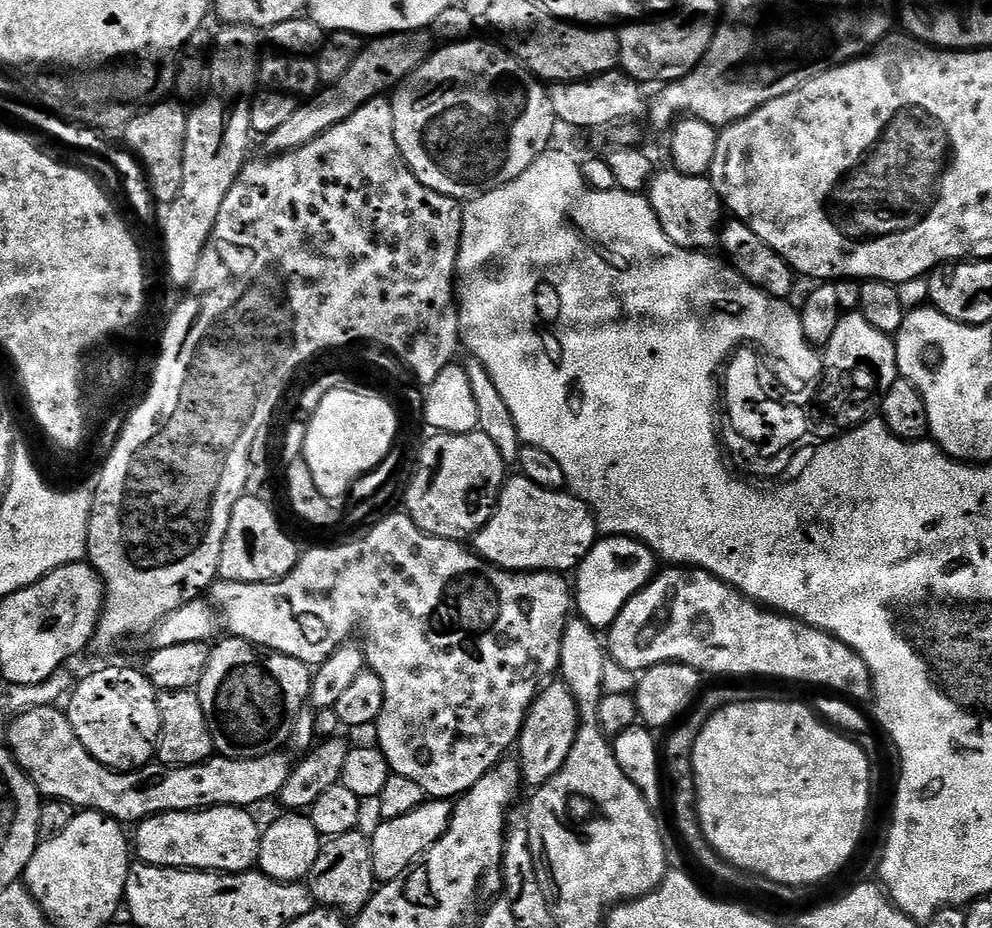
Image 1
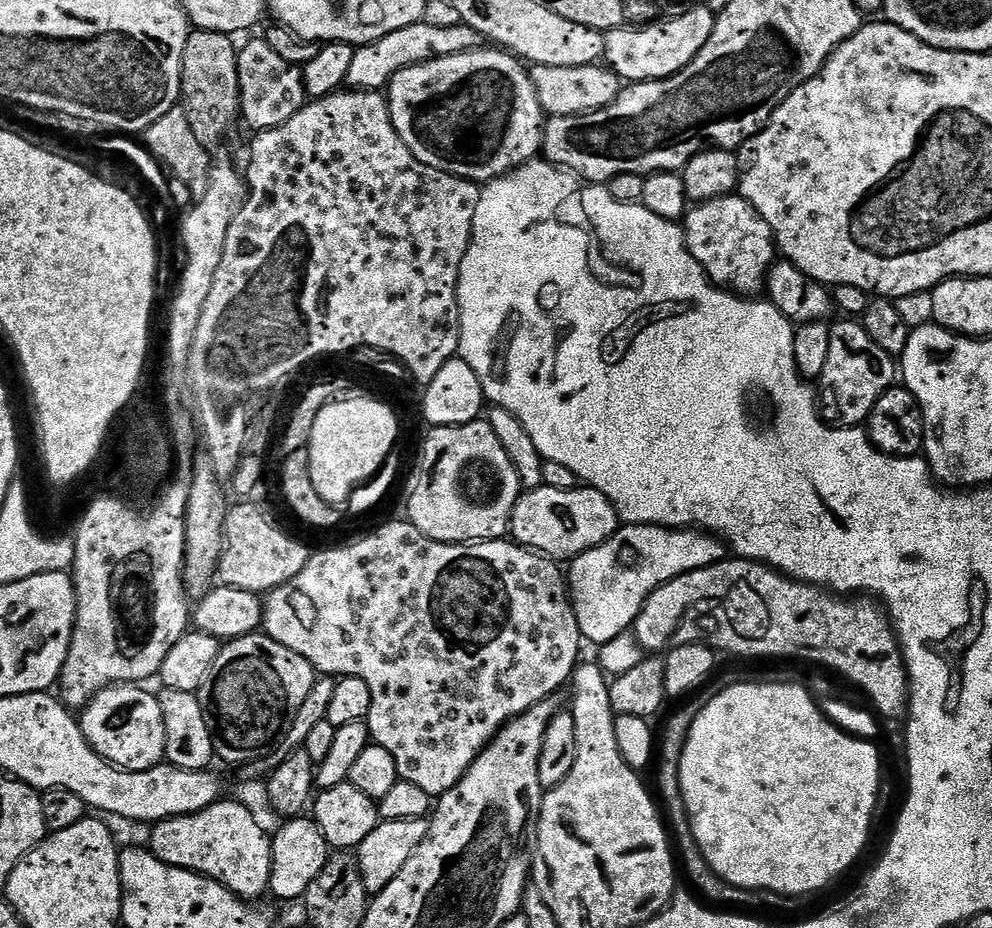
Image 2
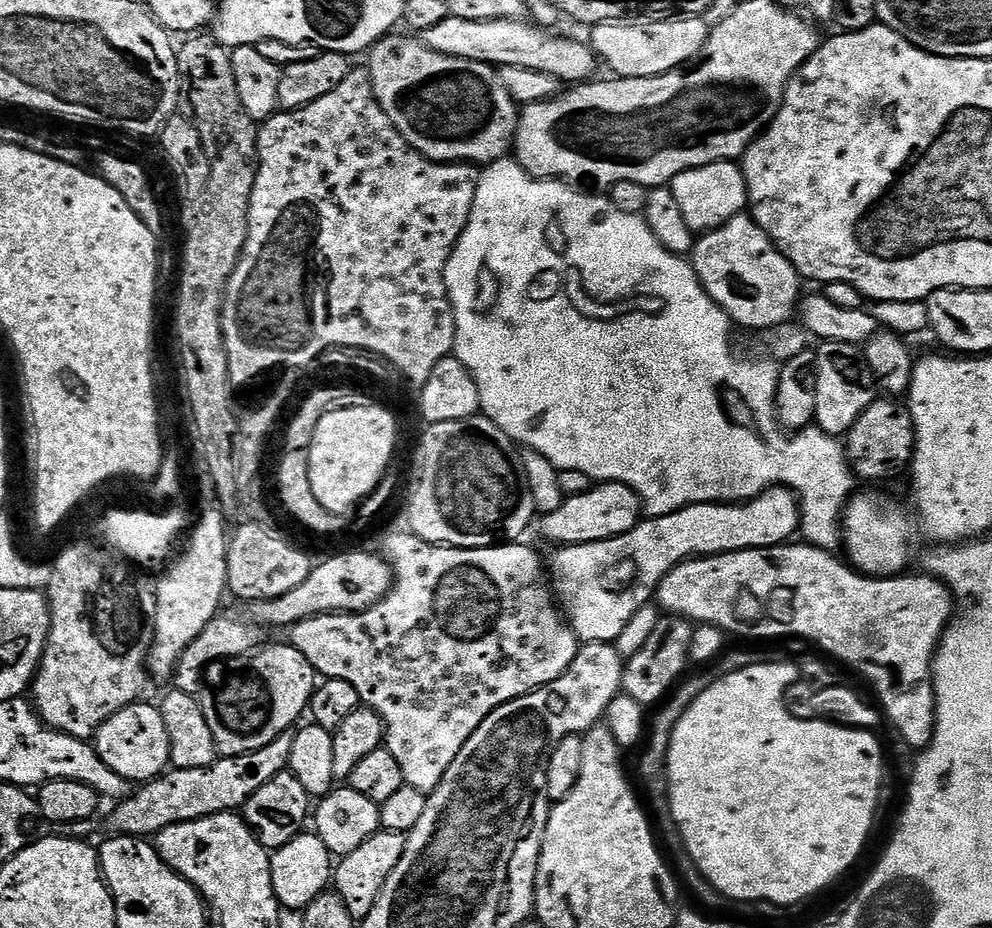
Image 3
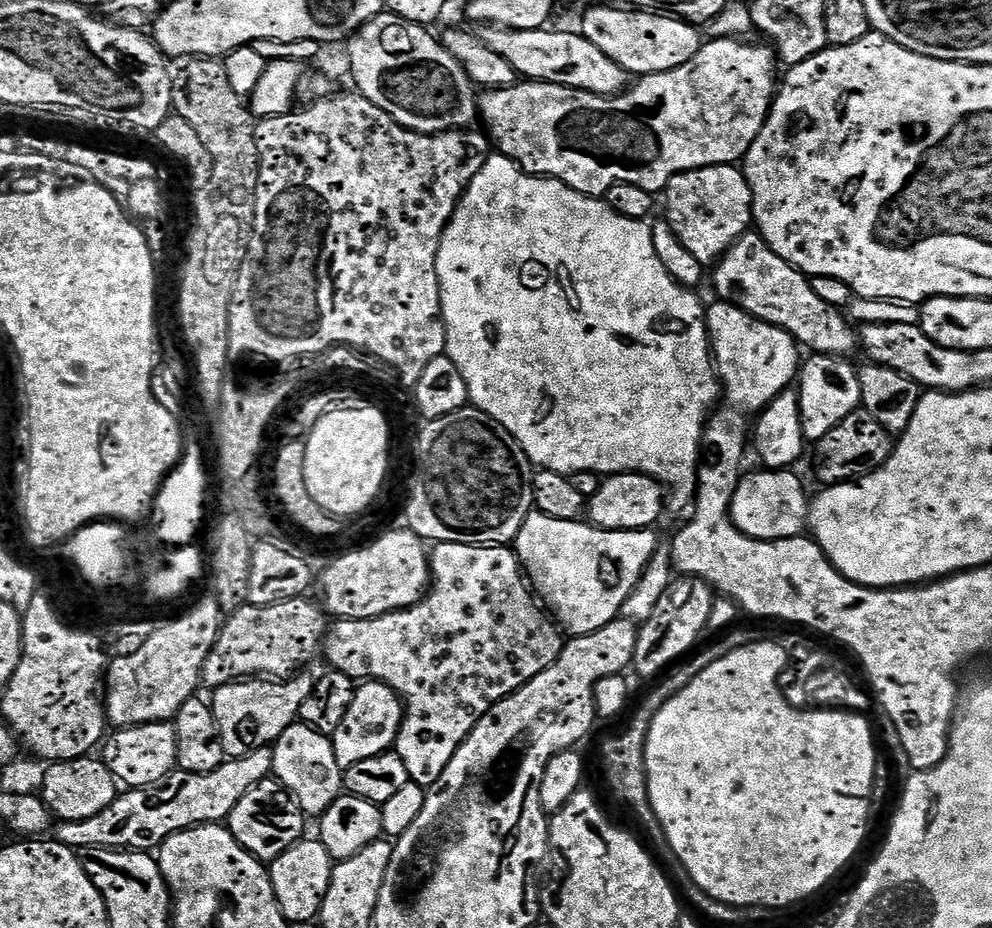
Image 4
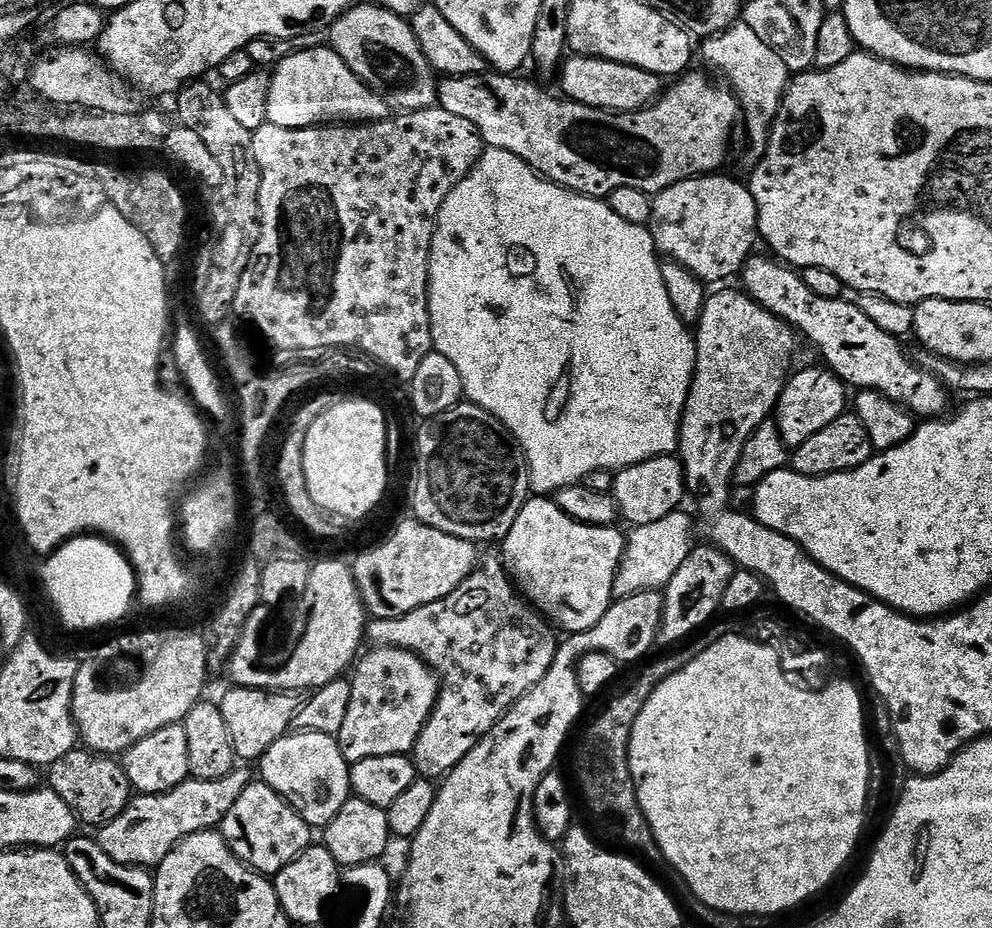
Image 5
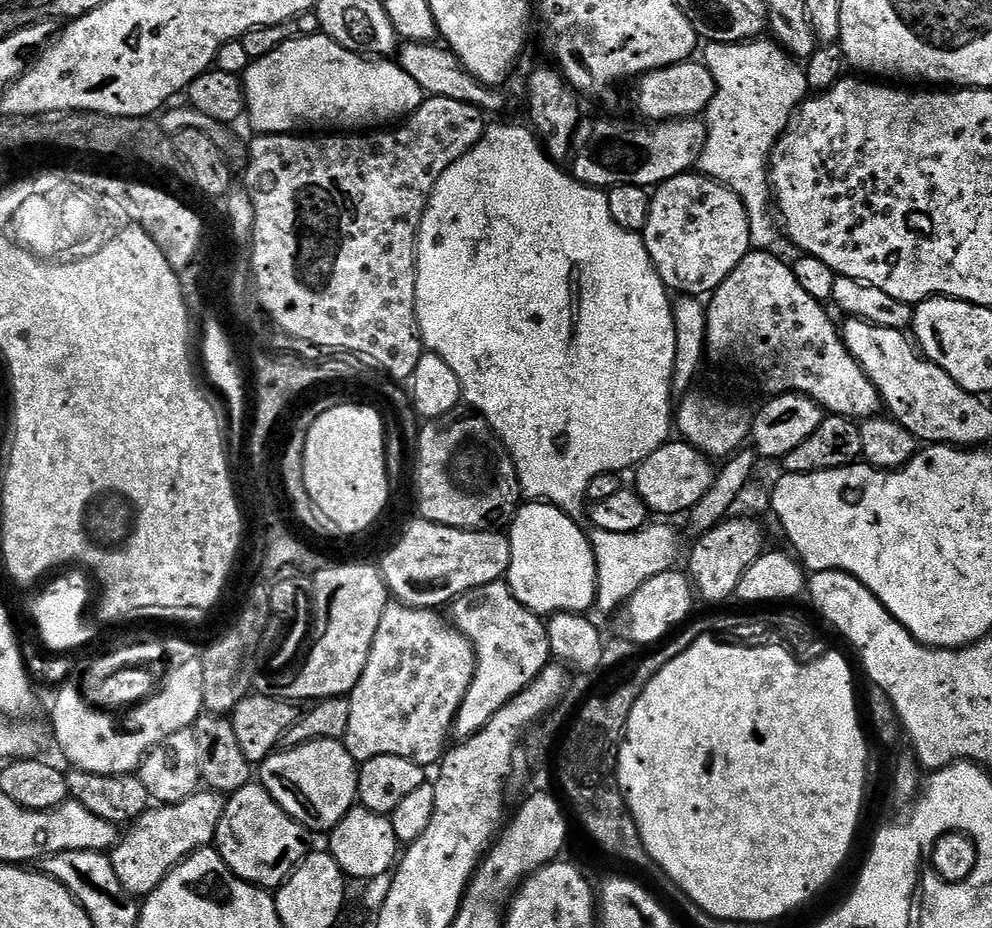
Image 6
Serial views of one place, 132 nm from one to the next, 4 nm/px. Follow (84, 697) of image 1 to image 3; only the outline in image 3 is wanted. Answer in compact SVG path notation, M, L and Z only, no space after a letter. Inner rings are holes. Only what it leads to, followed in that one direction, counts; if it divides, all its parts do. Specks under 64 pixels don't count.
M144 703L131 704L106 718L94 737L94 747L102 762L106 762L114 774L129 782L154 780L170 764L170 738L166 734L166 722L162 722L162 714L155 703Z

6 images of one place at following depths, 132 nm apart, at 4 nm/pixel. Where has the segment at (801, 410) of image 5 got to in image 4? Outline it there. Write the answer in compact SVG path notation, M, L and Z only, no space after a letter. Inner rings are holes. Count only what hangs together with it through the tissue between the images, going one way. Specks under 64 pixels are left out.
M812 354L803 361L798 373L798 391L802 410L802 430L805 441L815 442L830 434L842 418L861 407L860 377L857 369L851 368L847 359L839 356Z

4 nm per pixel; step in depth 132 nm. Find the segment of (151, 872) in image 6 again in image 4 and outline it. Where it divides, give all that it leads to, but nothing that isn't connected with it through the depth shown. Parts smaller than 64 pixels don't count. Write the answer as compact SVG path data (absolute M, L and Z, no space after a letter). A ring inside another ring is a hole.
M266 747L245 756L225 759L224 764L218 766L218 770L210 770L210 774L190 774L179 770L171 772L154 786L121 791L116 800L110 802L102 814L94 814L94 818L61 823L60 829L55 829L55 839L73 850L119 848L148 852L159 849L166 838L185 832L188 828L227 821L234 806L242 802L245 794L272 776L273 762L271 747Z

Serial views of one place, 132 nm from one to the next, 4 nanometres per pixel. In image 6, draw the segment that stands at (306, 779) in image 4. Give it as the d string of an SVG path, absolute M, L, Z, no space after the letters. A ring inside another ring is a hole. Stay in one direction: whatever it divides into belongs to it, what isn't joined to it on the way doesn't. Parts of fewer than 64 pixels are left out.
M315 740L309 744L303 744L297 748L287 750L277 750L259 765L258 780L263 784L264 789L303 827L307 828L309 833L324 832L331 833L332 828L357 803L356 795L356 773L358 771L358 761L344 749L340 740Z

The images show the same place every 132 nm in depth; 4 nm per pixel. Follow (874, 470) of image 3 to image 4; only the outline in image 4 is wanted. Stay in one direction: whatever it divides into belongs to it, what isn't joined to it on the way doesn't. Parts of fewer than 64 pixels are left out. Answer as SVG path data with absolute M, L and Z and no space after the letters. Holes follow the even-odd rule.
M857 410L842 418L842 422L838 422L838 426L830 430L830 434L815 441L816 472L828 486L859 480L860 477L869 476L871 472L881 468L890 458L893 447L893 433L886 431L882 422L874 418L874 414Z

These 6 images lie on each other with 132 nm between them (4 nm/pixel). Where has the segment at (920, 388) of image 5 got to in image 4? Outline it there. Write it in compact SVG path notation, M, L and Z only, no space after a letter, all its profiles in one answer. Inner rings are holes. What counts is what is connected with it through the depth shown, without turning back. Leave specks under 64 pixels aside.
M745 232L739 242L718 261L714 271L717 292L715 295L719 299L737 304L758 319L792 333L805 349L812 348L808 350L841 358L847 357L847 352L857 351L858 332L850 323L849 317L833 304L827 304L822 298L818 298L809 277L793 264L778 258L778 254L770 250L759 232Z

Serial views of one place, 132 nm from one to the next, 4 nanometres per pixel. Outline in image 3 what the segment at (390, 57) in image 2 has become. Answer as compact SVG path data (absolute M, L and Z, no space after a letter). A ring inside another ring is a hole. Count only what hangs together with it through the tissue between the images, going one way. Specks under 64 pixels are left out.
M449 14L438 26L422 33L422 43L438 54L462 58L470 62L482 62L509 68L518 66L526 70L538 70L550 74L565 85L575 86L591 81L597 75L598 57L587 43L567 40L564 36L546 34L545 29L535 23L518 20L471 20Z

